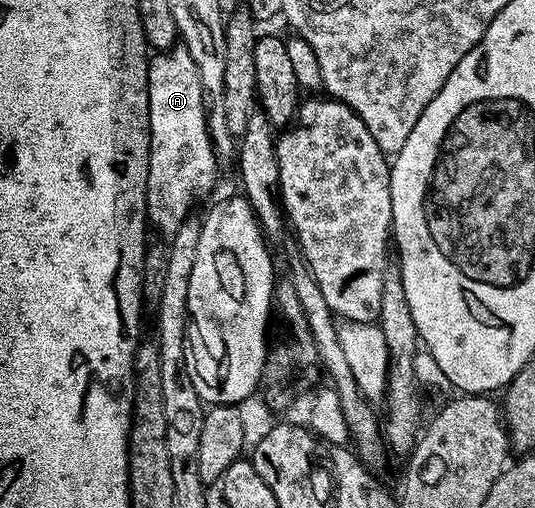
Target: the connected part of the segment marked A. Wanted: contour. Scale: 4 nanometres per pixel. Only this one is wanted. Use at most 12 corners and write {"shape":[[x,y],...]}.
{"shape":[[182,43],[147,62],[150,228],[172,235],[221,162]]}

